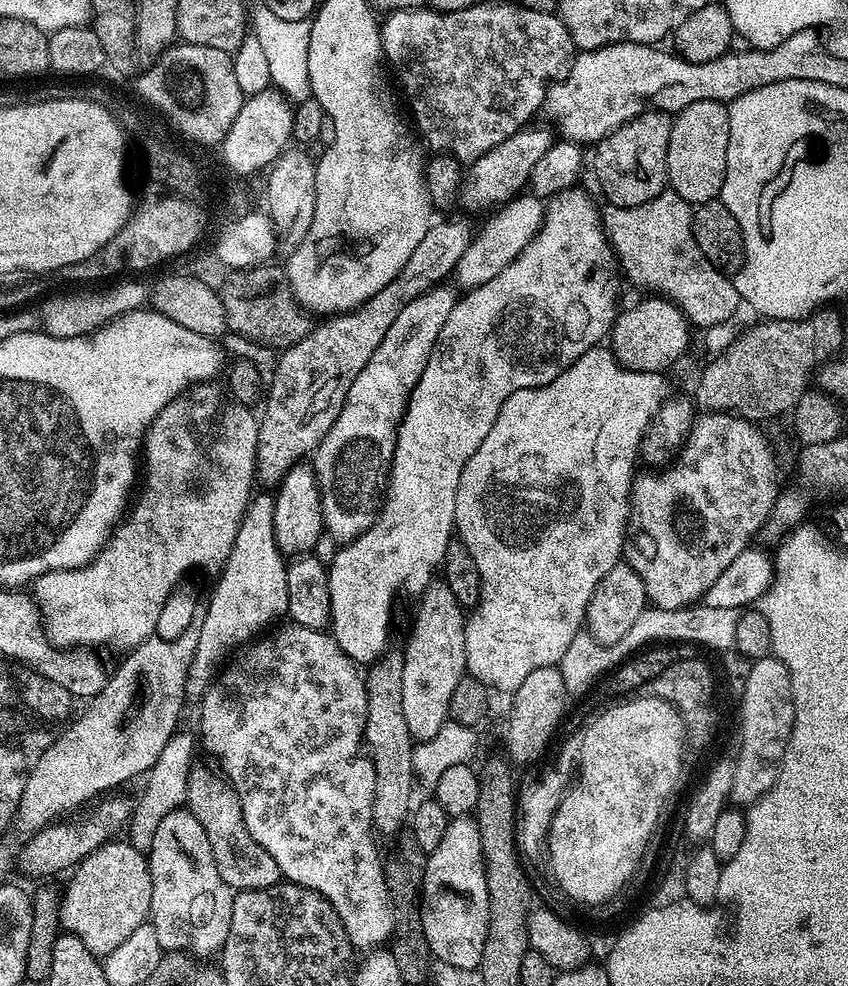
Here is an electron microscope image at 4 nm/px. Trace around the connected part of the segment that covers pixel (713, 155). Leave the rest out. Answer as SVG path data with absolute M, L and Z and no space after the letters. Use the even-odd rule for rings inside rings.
M719 100L690 102L672 116L670 146L667 147L667 174L671 191L690 205L717 199L724 181L726 154L730 146L728 104Z

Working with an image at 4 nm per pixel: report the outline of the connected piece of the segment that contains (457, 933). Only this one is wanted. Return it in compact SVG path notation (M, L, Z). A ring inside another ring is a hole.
M471 815L449 819L442 842L427 853L420 925L424 928L428 951L452 968L479 969L482 946L490 922L490 898L486 890L486 870L482 858L482 838Z

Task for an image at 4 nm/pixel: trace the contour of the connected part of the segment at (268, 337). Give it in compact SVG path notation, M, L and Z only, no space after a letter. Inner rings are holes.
M276 262L257 264L247 273L248 284L244 280L229 279L223 289L224 313L228 315L228 332L237 332L248 340L261 340L275 350L283 350L294 346L306 334L312 331L314 324L309 313L301 308L292 296L292 287L288 285L285 269Z

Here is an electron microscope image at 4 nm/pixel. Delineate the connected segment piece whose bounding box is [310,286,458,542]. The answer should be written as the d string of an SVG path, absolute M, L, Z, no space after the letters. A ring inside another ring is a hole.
M437 286L424 293L423 296L414 298L398 318L386 330L386 338L378 342L378 350L370 357L370 362L362 366L362 374L354 378L354 386L346 394L346 402L326 438L316 447L310 463L316 474L316 486L320 491L320 505L322 518L327 535L332 535L336 542L357 540L365 530L376 521L388 486L388 473L392 467L392 455L396 449L396 432L400 428L400 419L408 405L410 394L422 374L426 370L426 362L432 353L434 342L446 326L446 318L450 318L450 310L455 306L458 296L452 293L448 286Z

